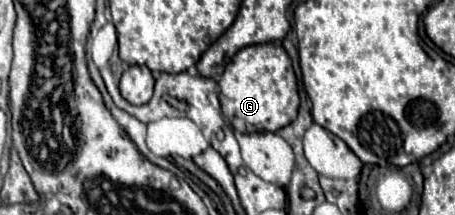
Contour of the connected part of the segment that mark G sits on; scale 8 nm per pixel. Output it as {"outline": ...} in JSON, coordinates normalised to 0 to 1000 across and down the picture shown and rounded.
{"outline":[[[604,195],[530,223],[481,372],[481,465],[495,558],[525,614],[604,614],[653,549],[657,437],[640,270]]]}

